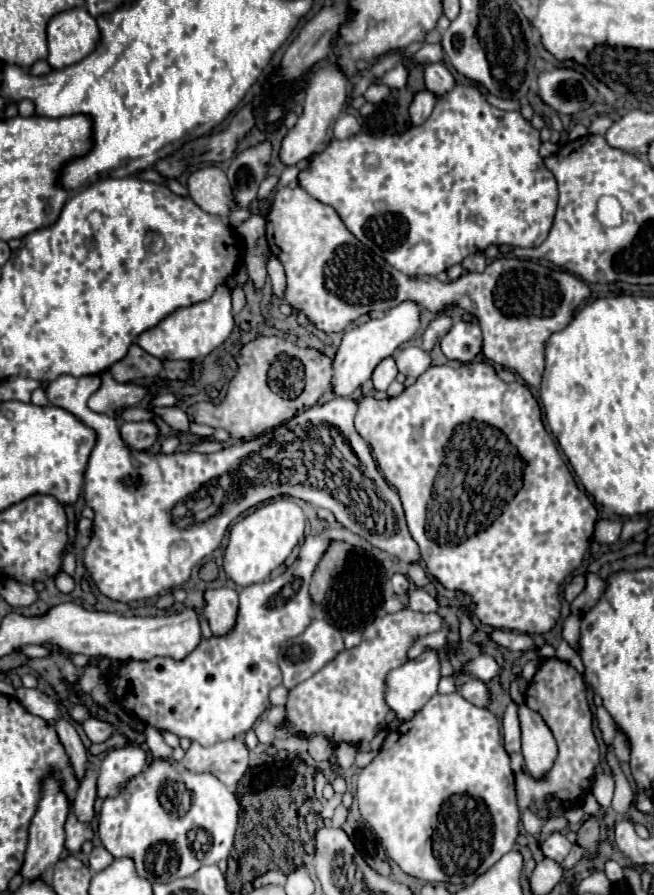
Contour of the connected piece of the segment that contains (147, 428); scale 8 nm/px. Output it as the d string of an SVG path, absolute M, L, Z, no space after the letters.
M124 422L120 426L120 436L124 444L134 450L148 450L158 438L158 428L152 422Z

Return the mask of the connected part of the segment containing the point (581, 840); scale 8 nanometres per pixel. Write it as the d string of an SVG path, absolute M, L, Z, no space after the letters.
M590 816L588 820L582 822L578 830L578 844L584 846L590 856L596 856L598 840L600 840L600 820L596 816Z

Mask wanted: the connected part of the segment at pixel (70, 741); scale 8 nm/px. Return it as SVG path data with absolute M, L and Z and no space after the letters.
M60 716L60 724L56 724L56 732L58 732L60 742L64 744L68 756L70 756L70 762L72 762L72 768L74 768L78 780L80 780L86 772L86 766L88 766L86 748L82 744L76 728L72 726L72 722L66 716Z

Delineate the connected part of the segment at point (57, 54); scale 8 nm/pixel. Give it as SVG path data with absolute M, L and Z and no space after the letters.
M72 8L60 12L48 24L46 60L52 68L66 68L88 56L98 42L98 24L86 8Z

